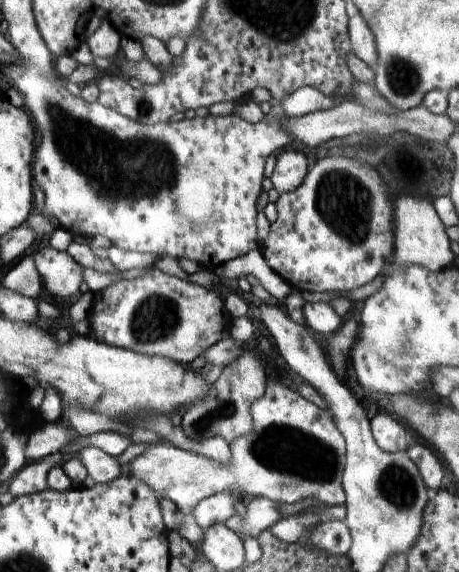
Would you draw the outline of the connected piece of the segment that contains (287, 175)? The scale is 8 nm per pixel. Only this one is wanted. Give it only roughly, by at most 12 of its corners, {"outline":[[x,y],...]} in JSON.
{"outline":[[304,154],[277,155],[271,176],[279,194],[298,189],[308,165]]}

